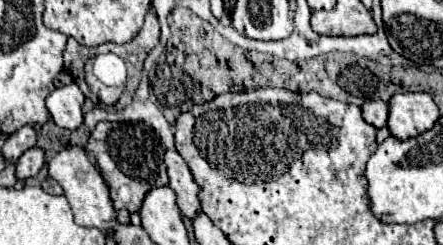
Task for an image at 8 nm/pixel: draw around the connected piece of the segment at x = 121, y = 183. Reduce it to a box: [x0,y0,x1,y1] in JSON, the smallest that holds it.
[85,121,167,211]

